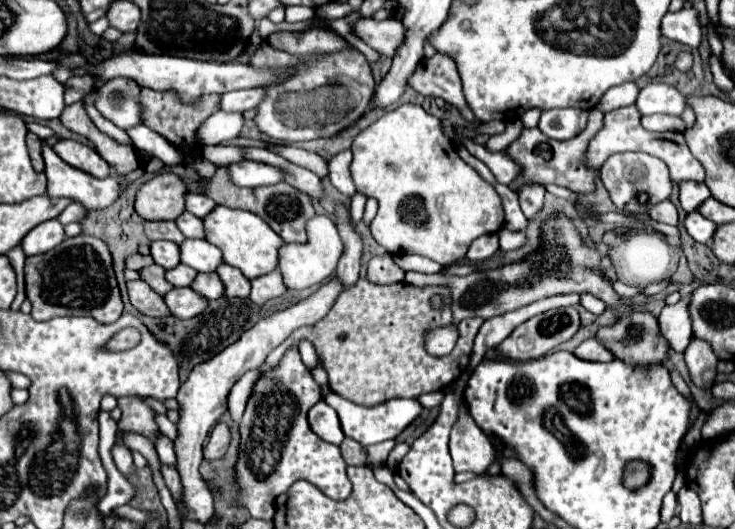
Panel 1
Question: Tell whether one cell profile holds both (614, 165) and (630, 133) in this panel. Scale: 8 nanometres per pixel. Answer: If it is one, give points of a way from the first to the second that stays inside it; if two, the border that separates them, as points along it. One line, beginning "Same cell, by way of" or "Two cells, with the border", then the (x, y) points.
Two cells, with the border (597, 172), (610, 155), (619, 152), (644, 152), (660, 158), (667, 165), (672, 182)

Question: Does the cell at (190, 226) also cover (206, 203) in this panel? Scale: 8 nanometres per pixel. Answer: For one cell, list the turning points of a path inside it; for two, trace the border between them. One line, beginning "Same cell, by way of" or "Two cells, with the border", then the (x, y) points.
Two cells, with the border (185, 211), (190, 212), (191, 214), (194, 214), (195, 216), (198, 216), (202, 219)

